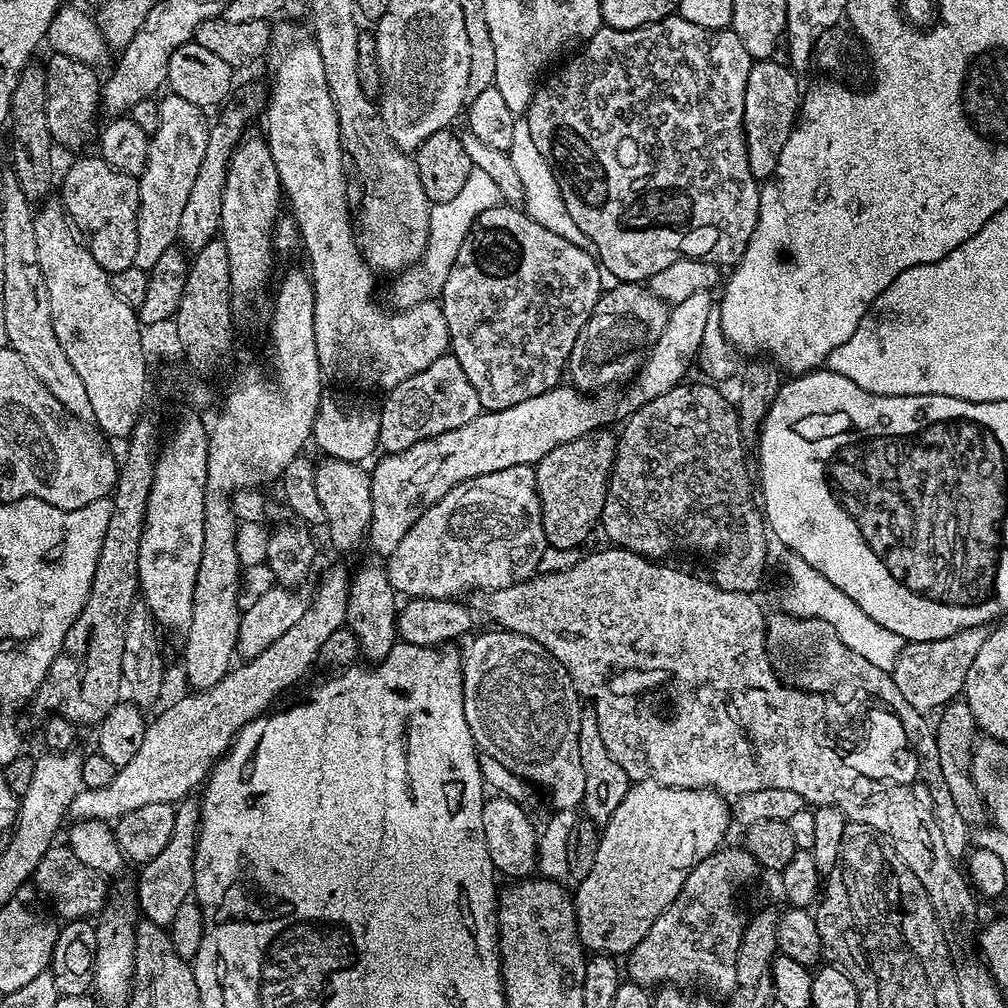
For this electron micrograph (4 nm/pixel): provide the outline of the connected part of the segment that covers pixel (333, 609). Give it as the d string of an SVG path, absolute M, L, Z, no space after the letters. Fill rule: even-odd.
M340 568L326 569L320 582L320 593L311 597L305 614L290 630L257 657L230 667L216 685L189 691L189 696L174 701L153 724L151 721L145 727L138 754L123 764L109 784L88 786L77 793L68 806L67 815L73 821L108 822L150 802L179 802L191 793L188 792L191 788L199 789L205 783L212 764L224 755L236 739L237 731L267 713L273 707L272 699L283 688L302 679L314 667L326 638L334 630L345 627L349 583L349 573L344 573Z

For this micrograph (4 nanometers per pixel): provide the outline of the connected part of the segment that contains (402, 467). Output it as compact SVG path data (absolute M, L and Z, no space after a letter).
M559 384L546 394L528 398L506 410L483 411L458 430L419 440L404 452L383 455L370 474L368 546L385 558L394 556L397 546L421 516L424 507L436 504L454 486L510 466L534 466L556 446L599 431L611 416L598 396L583 396L573 385Z

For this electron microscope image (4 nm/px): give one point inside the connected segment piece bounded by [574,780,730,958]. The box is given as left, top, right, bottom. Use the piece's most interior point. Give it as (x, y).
(646, 852)

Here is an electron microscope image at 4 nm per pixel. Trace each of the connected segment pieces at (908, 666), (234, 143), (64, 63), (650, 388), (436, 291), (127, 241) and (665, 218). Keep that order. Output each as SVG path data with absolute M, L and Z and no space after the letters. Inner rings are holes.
M986 626L970 627L942 639L909 641L896 659L891 679L904 700L916 710L925 714L937 711L963 691L966 674L988 634Z
M256 88L252 96L244 100L244 104L236 104L233 108L225 107L220 117L208 129L206 154L202 158L202 166L198 166L198 178L194 178L194 186L190 186L190 198L186 198L186 207L182 209L180 223L179 247L184 247L188 254L202 250L210 241L217 239L220 230L220 207L222 206L222 190L226 186L226 174L240 141L245 139L249 131L248 119L266 104L265 89Z
M53 55L51 59L46 64L48 81L45 92L49 132L61 149L80 148L91 138L92 127L96 124L96 111L99 113L102 108L102 80L96 77L97 69L91 64L60 55Z
M709 289L696 291L669 309L667 324L663 328L662 334L651 345L647 360L641 365L637 373L636 379L638 378L638 380L629 386L624 399L617 404L614 410L620 420L628 418L646 402L664 394L685 379L684 374L688 362L689 360L691 362L694 353L697 353L700 349L707 315L714 305L714 296L712 298L712 295L713 293Z
M473 167L457 197L450 198L447 202L432 204L428 242L420 264L401 269L393 279L395 282L390 292L390 302L395 311L412 309L418 304L431 303L439 299L449 278L450 268L458 256L458 249L465 241L478 214L482 214L483 210L497 207L502 199L496 180L481 167Z
M93 158L93 160L78 161L69 172L67 169L62 176L63 184L62 207L77 229L80 227L82 231L92 235L89 240L86 240L86 247L96 259L98 266L102 266L104 271L109 274L133 267L134 254L136 253L136 213L140 206L140 186L137 177L117 172L104 160Z
M679 14L667 16L664 20L656 20L652 24L644 24L641 28L609 28L602 26L593 36L583 41L581 50L577 56L572 56L553 76L545 75L542 83L537 87L535 94L526 113L526 119L530 126L530 138L534 138L534 146L538 146L538 150L554 165L554 175L560 182L560 193L566 202L566 210L570 214L570 218L574 218L574 222L578 222L578 228L582 230L589 238L592 239L592 248L598 257L599 263L602 265L603 271L608 272L620 282L648 282L652 276L658 274L659 271L665 270L666 267L674 263L675 260L684 257L704 258L709 255L707 253L723 238L724 232L728 232L732 227L741 228L745 237L754 234L754 226L758 222L758 210L760 209L760 189L761 185L757 178L750 170L750 162L748 161L748 141L744 135L744 103L746 102L746 86L747 79L750 78L750 72L754 63L753 56L748 53L746 46L742 46L742 38L738 38L738 34L728 28L710 28L706 29L698 26L689 20L683 20Z

